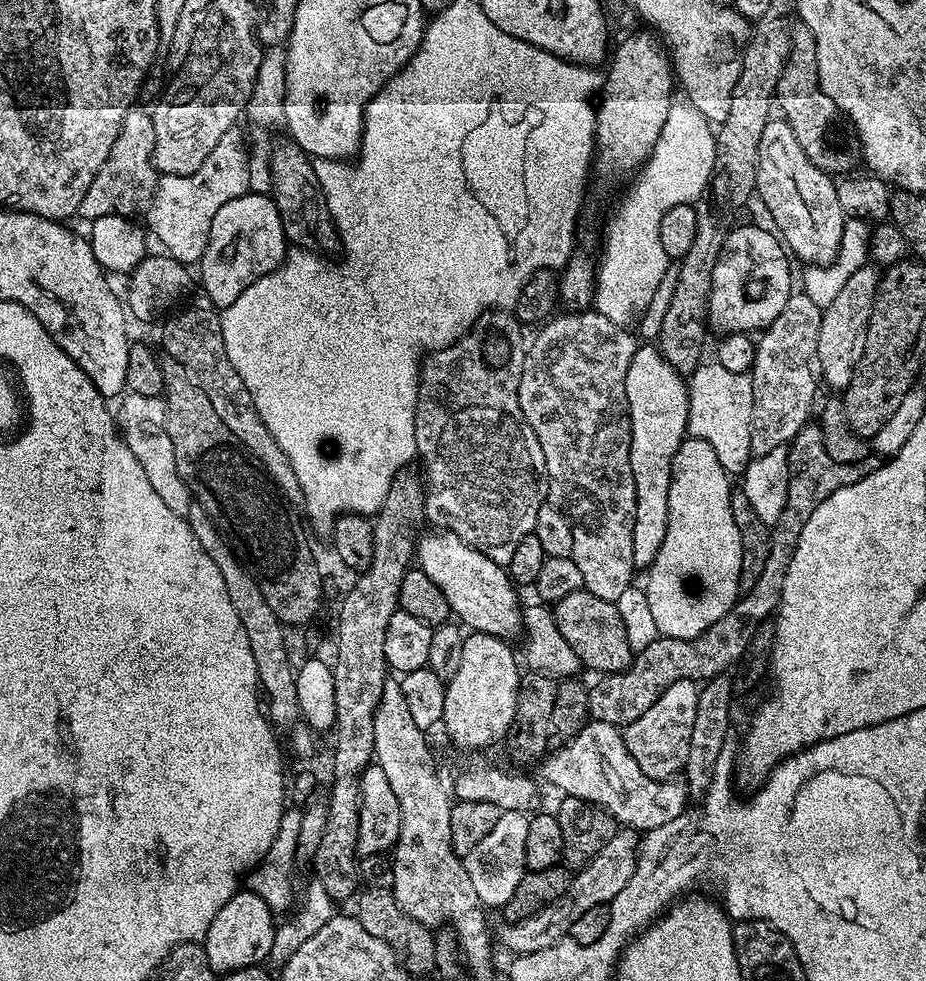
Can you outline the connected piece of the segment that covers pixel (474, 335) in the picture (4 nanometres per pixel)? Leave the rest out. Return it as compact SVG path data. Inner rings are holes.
M493 310L491 312L484 313L483 316L477 318L476 323L465 332L462 338L458 338L450 346L446 346L441 352L431 353L420 365L420 385L418 386L418 398L416 399L416 413L414 414L414 438L416 439L416 454L419 463L424 463L422 467L422 479L426 485L426 491L424 494L424 515L427 523L435 526L437 529L453 532L458 538L462 538L462 542L466 542L470 547L477 548L482 554L486 554L486 558L490 558L494 562L507 566L510 562L510 557L514 555L514 550L518 547L518 542L522 542L522 538L533 535L536 531L536 519L538 518L538 510L546 502L546 473L544 470L544 455L542 454L542 446L538 446L538 438L534 434L534 430L530 430L530 426L526 422L526 418L522 414L520 409L520 403L518 402L518 382L522 378L522 366L524 365L524 357L526 355L526 340L524 344L524 336L520 333L521 321L508 310Z

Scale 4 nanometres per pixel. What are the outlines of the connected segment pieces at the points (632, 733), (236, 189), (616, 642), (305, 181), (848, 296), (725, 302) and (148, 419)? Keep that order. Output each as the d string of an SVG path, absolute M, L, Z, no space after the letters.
M697 681L674 682L674 686L669 686L666 694L662 694L662 698L658 698L658 702L654 702L654 706L642 714L642 718L634 718L634 722L623 725L626 750L630 750L630 758L638 762L638 770L642 770L646 778L670 780L683 769L689 753L699 692Z
M239 127L226 130L218 138L218 146L210 150L210 158L194 170L194 174L185 176L160 176L156 182L154 198L150 202L146 219L147 231L160 239L160 244L167 255L185 265L195 265L202 258L210 238L210 222L214 214L234 198L244 196L250 191L250 170L248 169L249 149L244 149L244 136Z
M581 590L559 600L554 606L554 615L559 633L570 642L585 669L593 668L596 674L607 674L624 672L631 666L634 651L627 641L626 626L613 601Z
M285 142L270 152L268 165L272 171L270 195L278 206L278 214L284 223L284 237L288 239L289 245L317 254L339 253L342 248L340 235L332 220L328 203L324 201L324 194L320 190L316 165L308 153L297 144Z
M871 266L854 270L850 279L842 285L842 290L820 313L818 326L818 350L816 364L818 376L832 387L832 390L843 390L850 386L850 378L854 378L854 370L864 353L864 335L868 329L868 319L872 316L872 307L876 301L876 293L880 287L881 273L875 272Z
M744 224L741 228L733 227L728 233L726 242L722 246L722 254L712 271L712 289L708 294L708 312L706 320L720 331L720 334L729 332L743 332L756 334L768 328L778 314L782 314L782 306L791 298L794 291L792 285L792 268L788 265L789 253L785 245L778 239L775 231L767 232L756 224Z
M128 392L120 402L118 432L126 446L130 446L130 454L134 454L138 462L142 462L142 470L146 470L146 478L150 478L154 494L158 494L158 498L162 498L162 502L166 502L170 510L174 510L179 516L187 517L188 508L194 500L184 484L184 479L178 474L174 442L170 442L170 434L166 434L166 406L163 399L160 396Z

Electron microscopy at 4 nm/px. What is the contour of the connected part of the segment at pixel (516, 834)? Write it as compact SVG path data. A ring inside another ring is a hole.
M501 812L494 830L470 850L468 856L463 857L466 874L470 874L470 882L474 891L484 903L485 909L503 909L506 902L510 902L518 882L522 882L524 873L524 859L526 858L526 830L528 829L528 816L523 812Z

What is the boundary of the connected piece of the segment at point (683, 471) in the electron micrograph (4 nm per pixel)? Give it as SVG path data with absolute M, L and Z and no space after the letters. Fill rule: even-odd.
M685 438L680 443L678 454L674 454L670 478L666 538L662 538L662 550L658 550L658 558L654 558L652 567L646 572L651 617L654 618L659 635L693 640L708 632L714 622L729 615L736 607L741 595L739 571L742 563L742 540L730 510L731 492L734 488L728 483L728 471L724 469L722 462L718 462L718 454L714 454L714 448L708 442Z

